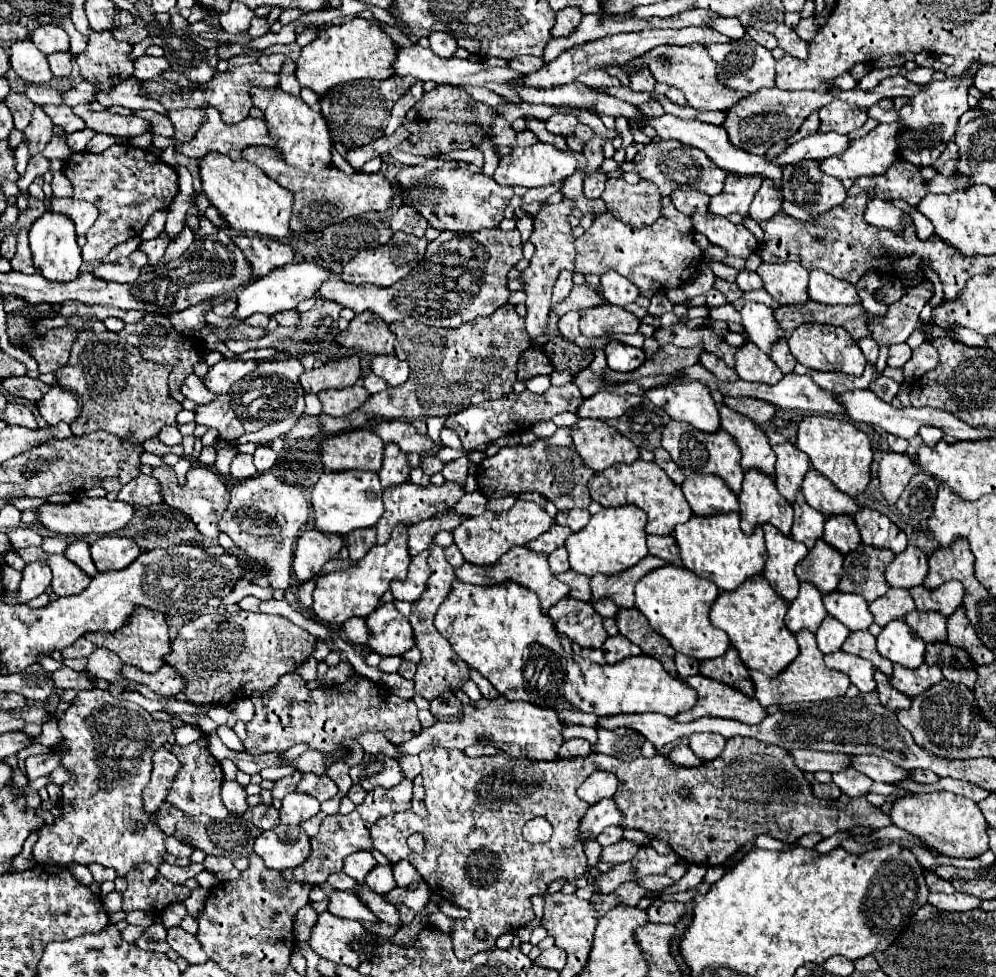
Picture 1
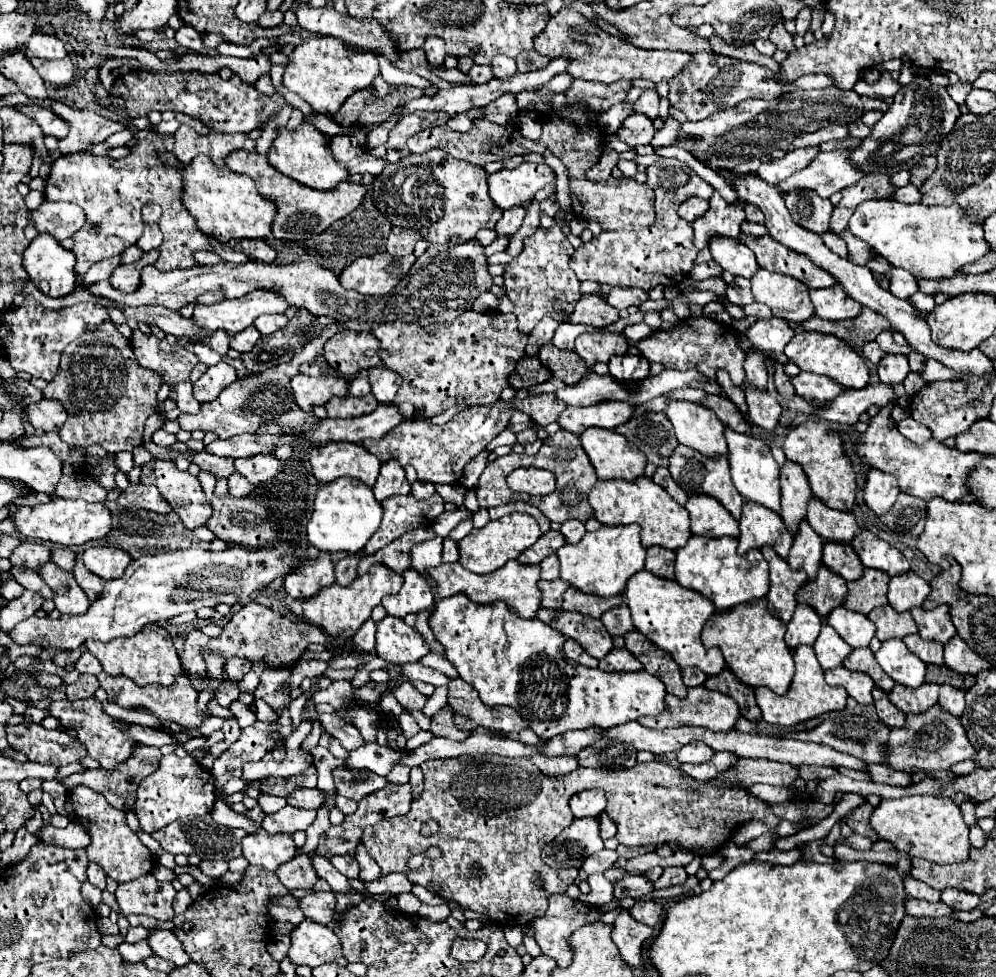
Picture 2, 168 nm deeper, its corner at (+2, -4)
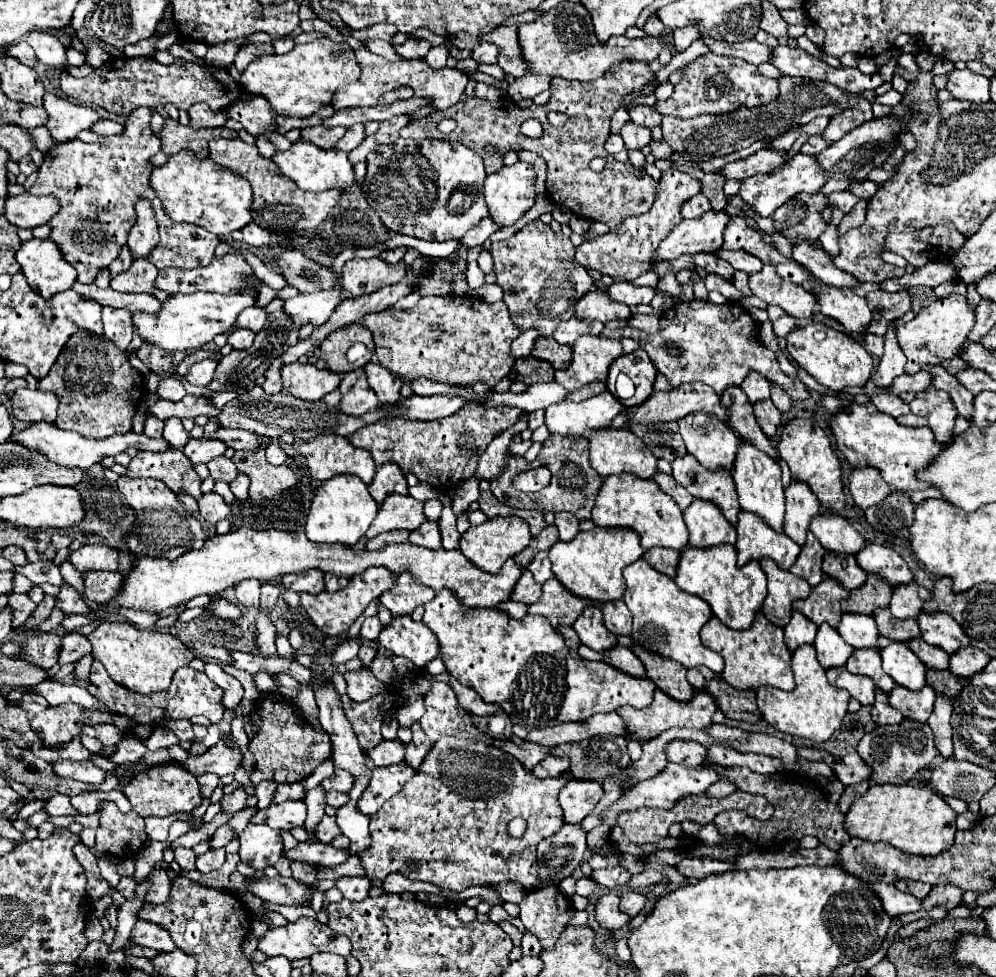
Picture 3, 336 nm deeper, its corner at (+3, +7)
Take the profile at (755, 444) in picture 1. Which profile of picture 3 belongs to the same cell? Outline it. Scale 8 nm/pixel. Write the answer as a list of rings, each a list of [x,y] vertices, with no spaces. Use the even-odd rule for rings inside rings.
[[[741,442],[735,468],[733,468],[733,480],[739,496],[739,508],[743,512],[751,512],[759,516],[769,528],[775,532],[783,532],[783,514],[785,514],[785,494],[783,494],[783,484],[781,484],[781,468],[779,464],[763,454],[761,450],[753,448],[749,442]]]

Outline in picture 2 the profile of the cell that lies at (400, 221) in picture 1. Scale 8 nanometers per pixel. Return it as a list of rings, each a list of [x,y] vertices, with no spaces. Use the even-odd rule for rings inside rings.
[[[392,227],[390,237],[386,241],[386,251],[394,257],[404,257],[414,253],[414,245],[422,235],[418,231],[412,229],[404,229],[404,227]]]

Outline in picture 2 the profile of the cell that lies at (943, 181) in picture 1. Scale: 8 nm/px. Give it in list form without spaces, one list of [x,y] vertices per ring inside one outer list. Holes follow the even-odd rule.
[[[906,185],[906,187],[900,187],[896,193],[894,193],[894,199],[896,201],[904,201],[904,203],[920,203],[920,199],[922,199],[922,191],[920,191],[920,187],[916,187],[916,185]]]

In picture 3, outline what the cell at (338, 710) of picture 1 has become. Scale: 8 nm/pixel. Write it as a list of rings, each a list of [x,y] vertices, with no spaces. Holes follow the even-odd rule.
[[[217,742],[211,746],[203,756],[193,756],[183,762],[183,768],[193,772],[193,776],[201,776],[207,772],[213,772],[217,776],[233,774],[239,768],[241,762],[241,750],[233,744],[233,748],[225,746],[223,742]]]

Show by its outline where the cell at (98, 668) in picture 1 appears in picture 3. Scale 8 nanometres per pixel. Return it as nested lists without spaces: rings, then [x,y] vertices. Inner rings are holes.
[[[65,632],[61,634],[61,654],[59,654],[59,664],[69,664],[77,662],[81,656],[91,652],[91,644],[85,634],[81,632]]]

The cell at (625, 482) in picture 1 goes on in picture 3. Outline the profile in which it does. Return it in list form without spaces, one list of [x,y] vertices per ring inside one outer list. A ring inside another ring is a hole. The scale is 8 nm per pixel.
[[[631,474],[609,476],[603,480],[603,486],[595,498],[593,518],[595,526],[601,528],[631,528],[641,536],[643,550],[663,546],[673,550],[683,550],[687,546],[687,528],[683,522],[683,514],[661,488],[653,480],[641,480]]]

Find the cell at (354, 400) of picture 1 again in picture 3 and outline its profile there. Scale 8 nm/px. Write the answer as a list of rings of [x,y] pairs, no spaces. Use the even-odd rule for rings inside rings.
[[[361,368],[357,374],[359,374],[359,378],[357,378],[355,386],[341,398],[341,406],[339,406],[349,416],[363,416],[365,412],[377,408],[377,404],[379,404],[375,392],[367,384],[365,370]]]

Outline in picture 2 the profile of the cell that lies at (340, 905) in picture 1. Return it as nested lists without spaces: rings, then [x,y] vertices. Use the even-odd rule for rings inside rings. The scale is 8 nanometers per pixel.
[[[316,891],[308,897],[302,897],[300,909],[308,919],[318,921],[322,925],[328,925],[336,917],[340,917],[340,913],[336,911],[336,895],[332,891]]]

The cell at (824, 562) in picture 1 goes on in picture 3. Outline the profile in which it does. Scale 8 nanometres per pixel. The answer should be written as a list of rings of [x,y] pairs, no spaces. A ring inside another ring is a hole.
[[[825,578],[817,588],[811,590],[811,596],[807,600],[797,600],[793,602],[793,608],[807,616],[811,622],[819,624],[829,624],[837,628],[841,620],[841,600],[847,600],[849,592],[835,584],[835,580]]]

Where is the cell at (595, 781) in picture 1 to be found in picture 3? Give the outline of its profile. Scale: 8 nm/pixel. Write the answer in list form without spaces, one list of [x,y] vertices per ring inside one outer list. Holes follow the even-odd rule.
[[[569,780],[559,792],[565,824],[579,824],[603,796],[603,786],[593,780]]]

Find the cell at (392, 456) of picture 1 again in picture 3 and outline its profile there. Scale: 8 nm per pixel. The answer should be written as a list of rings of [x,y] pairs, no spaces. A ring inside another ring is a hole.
[[[387,462],[377,468],[377,474],[369,486],[369,492],[377,504],[383,504],[383,500],[393,492],[403,494],[403,496],[409,494],[409,486],[407,486],[407,480],[401,468],[393,462]]]

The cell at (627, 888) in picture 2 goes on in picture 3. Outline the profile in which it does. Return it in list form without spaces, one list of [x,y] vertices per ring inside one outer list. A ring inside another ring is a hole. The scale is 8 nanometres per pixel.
[[[607,866],[607,868],[599,868],[599,870],[593,870],[591,880],[599,882],[601,886],[607,886],[611,890],[615,888],[621,888],[627,884],[627,880],[631,878],[631,874],[627,870],[623,870],[621,866]]]

